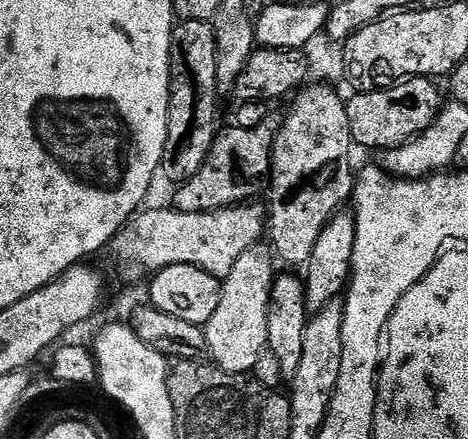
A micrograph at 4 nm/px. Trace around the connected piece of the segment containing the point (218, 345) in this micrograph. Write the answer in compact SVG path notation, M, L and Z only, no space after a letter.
M254 247L243 255L239 255L239 263L235 263L235 267L231 267L231 271L223 278L219 307L215 307L215 315L211 315L211 319L203 328L209 344L208 356L210 358L213 356L212 364L224 373L248 374L250 371L256 370L257 360L266 352L267 315L269 314L269 303L273 295L273 282L275 280L273 261L275 262L275 257L272 252L266 251L264 253L261 247Z

